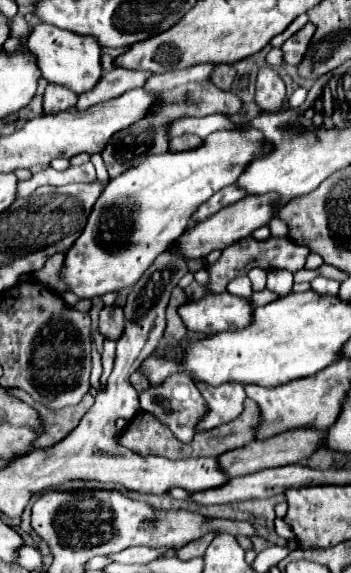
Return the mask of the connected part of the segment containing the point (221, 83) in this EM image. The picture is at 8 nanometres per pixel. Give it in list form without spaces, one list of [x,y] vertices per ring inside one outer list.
[[[218,65],[212,71],[212,83],[218,85],[222,91],[228,91],[234,79],[236,79],[236,69],[232,65]]]

